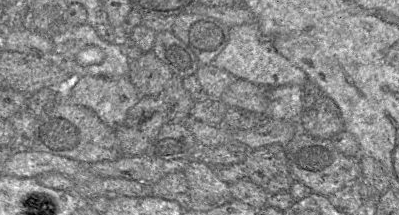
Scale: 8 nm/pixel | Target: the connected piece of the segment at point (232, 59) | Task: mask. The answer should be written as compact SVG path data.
M257 22L230 27L229 40L212 64L230 72L235 78L247 80L260 86L303 86L308 80L304 71L291 64L276 51L271 42L263 38Z

